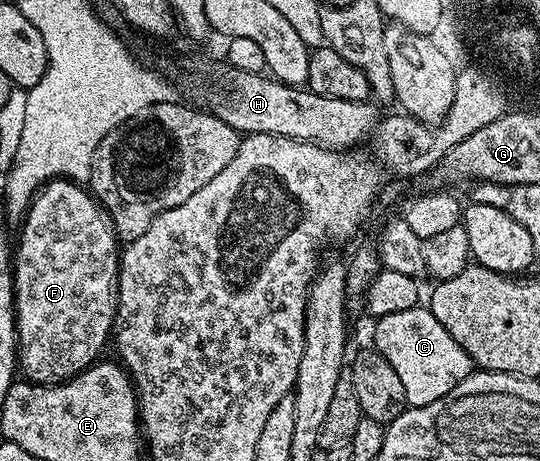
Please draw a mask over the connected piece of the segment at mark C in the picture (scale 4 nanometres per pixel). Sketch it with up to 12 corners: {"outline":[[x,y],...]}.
{"outline":[[431,307],[379,317],[371,343],[409,408],[472,375]]}

